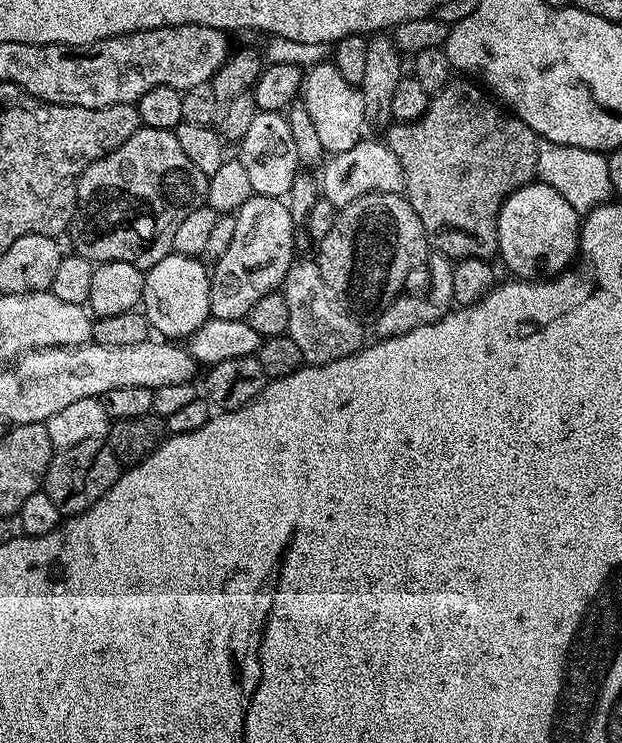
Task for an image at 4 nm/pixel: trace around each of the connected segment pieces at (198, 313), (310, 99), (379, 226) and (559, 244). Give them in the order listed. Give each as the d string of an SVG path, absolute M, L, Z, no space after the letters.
M173 251L164 256L153 268L144 272L142 313L151 325L151 331L169 342L180 342L192 336L212 316L210 268L203 259L183 256Z
M333 62L313 64L307 69L302 89L302 103L310 110L310 118L322 141L325 153L335 154L342 150L350 150L365 135L364 103L357 85L346 82L341 71Z
M371 192L339 209L334 230L319 240L320 273L326 286L330 286L330 290L334 290L334 294L345 301L357 317L372 318L386 310L386 306L390 306L390 302L394 302L394 298L405 291L404 283L407 282L416 259L425 255L424 244L426 248L424 227L418 214L414 214L414 206L410 206L407 196L399 192Z
M543 182L522 186L504 199L504 204L496 216L496 247L499 259L504 259L505 266L512 271L511 275L521 280L559 276L577 259L581 223L581 213L576 212L574 206L570 206L570 202L566 202L566 198L562 198L562 194L554 190L554 186Z

